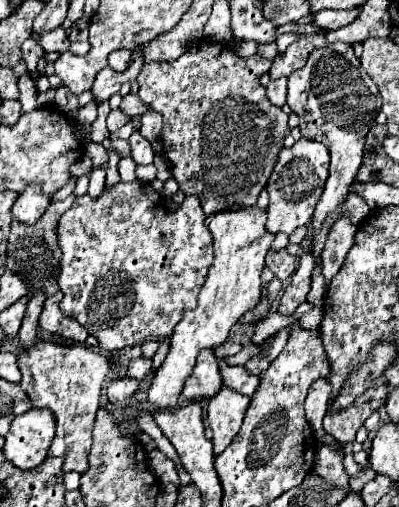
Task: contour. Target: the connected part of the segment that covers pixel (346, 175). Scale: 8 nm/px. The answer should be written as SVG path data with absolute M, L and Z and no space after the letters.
M343 42L327 44L325 48L315 50L305 68L293 72L289 76L289 92L287 104L293 112L301 116L299 130L303 138L317 140L329 148L331 166L329 178L325 184L325 192L315 208L313 222L311 222L311 240L319 234L323 220L331 210L345 202L349 188L355 180L355 174L363 160L363 144L369 128L375 122L377 112L381 110L381 96L379 88L373 78L363 70L359 58L355 56L353 48Z

